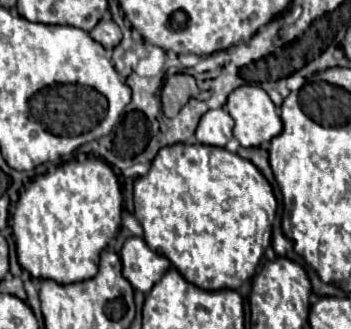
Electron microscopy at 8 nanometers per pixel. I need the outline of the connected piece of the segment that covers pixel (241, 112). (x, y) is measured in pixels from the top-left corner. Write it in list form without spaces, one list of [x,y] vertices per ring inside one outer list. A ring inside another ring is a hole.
[[[255,84],[233,90],[225,108],[235,120],[233,136],[243,148],[265,146],[283,130],[275,104],[267,92]]]

